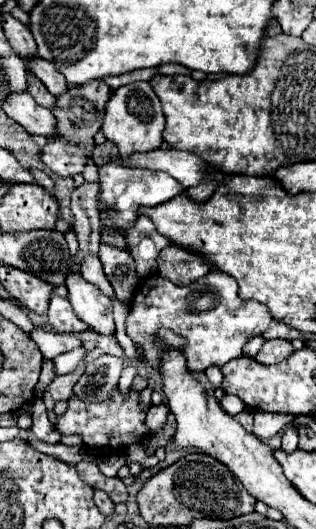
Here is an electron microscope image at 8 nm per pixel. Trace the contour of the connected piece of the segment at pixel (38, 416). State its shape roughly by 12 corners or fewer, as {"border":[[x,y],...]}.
{"border":[[34,400],[32,432],[46,444],[58,444],[62,434],[48,422],[44,402]]}

